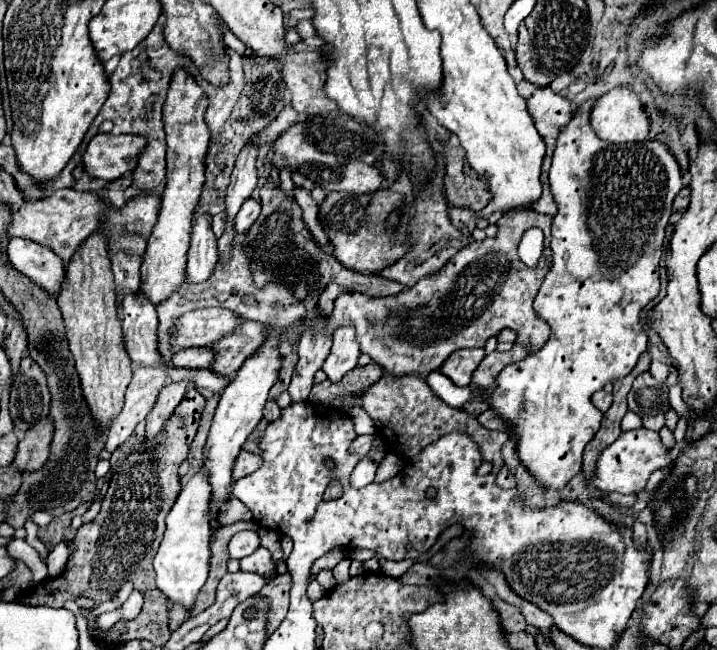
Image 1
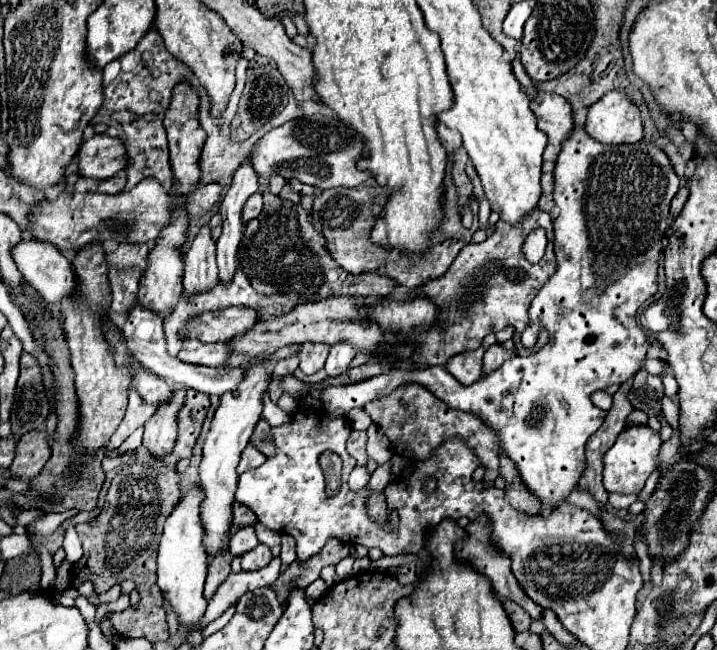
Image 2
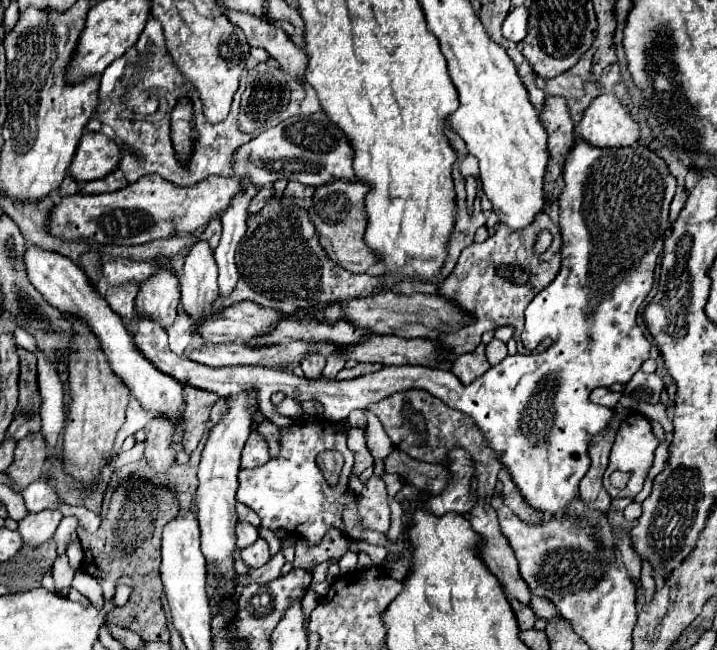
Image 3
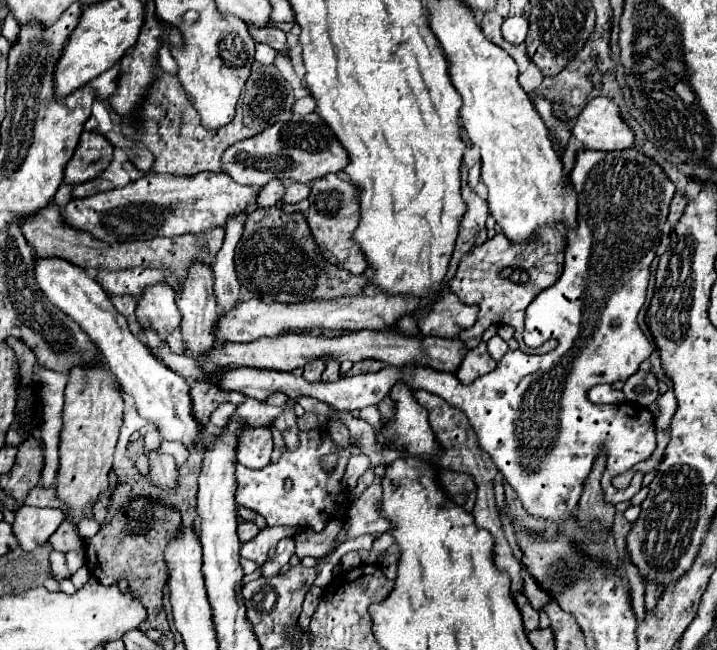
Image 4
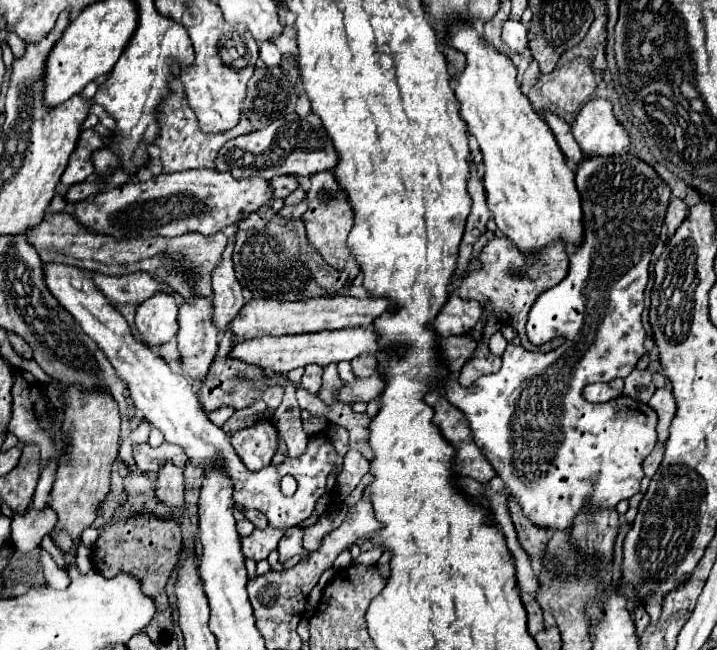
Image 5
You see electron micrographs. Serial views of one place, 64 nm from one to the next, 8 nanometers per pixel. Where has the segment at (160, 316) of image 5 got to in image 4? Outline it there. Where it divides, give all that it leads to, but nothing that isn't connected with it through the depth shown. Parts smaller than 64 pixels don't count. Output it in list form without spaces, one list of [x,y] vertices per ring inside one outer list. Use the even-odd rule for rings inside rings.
[[[166,282],[148,286],[144,294],[138,298],[136,318],[142,328],[152,328],[162,338],[166,338],[168,332],[172,332],[180,324],[174,288]]]

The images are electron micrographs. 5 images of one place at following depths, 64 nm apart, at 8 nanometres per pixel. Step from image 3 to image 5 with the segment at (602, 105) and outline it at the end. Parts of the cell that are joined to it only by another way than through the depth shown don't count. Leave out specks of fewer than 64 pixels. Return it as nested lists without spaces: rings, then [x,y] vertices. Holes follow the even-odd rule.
[[[592,98],[572,124],[572,134],[582,152],[592,156],[612,156],[626,152],[630,136],[612,112],[612,102],[606,98]]]

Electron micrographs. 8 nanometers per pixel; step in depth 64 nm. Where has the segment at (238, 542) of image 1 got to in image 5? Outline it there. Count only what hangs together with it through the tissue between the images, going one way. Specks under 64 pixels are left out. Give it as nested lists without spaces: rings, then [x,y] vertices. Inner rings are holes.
[[[236,510],[234,516],[236,516],[236,524],[238,524],[238,534],[240,534],[240,536],[250,536],[252,530],[254,530],[254,524],[252,524],[250,520],[246,520],[240,510]]]

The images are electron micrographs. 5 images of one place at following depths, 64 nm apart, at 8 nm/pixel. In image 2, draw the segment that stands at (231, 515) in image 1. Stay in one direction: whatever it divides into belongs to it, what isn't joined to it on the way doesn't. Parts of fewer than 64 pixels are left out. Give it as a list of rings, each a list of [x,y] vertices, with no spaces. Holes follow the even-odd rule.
[[[236,502],[232,504],[232,524],[240,524],[240,526],[254,526],[258,520],[252,514],[252,510],[248,510],[244,504]]]

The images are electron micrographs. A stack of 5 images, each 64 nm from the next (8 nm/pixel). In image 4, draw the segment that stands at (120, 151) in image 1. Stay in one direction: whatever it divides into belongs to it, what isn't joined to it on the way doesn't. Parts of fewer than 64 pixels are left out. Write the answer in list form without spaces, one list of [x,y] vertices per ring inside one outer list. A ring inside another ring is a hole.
[[[82,132],[78,148],[66,166],[66,184],[82,184],[100,176],[112,162],[114,146],[98,132]]]

